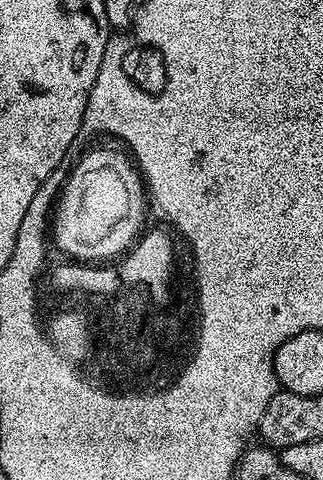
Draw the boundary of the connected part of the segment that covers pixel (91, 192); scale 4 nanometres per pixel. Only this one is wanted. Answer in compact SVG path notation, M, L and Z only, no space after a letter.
M95 149L68 172L51 219L51 239L68 258L85 263L107 261L126 252L142 234L147 191L132 160L113 150Z

